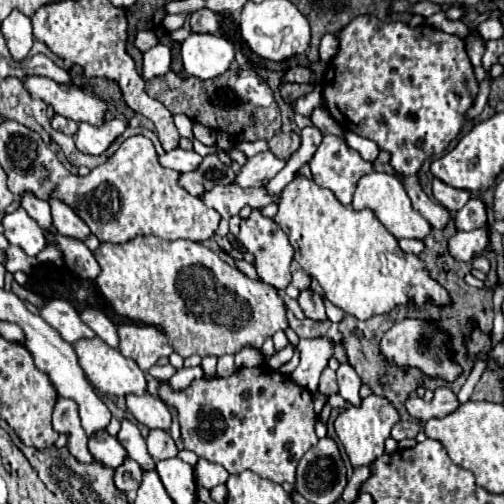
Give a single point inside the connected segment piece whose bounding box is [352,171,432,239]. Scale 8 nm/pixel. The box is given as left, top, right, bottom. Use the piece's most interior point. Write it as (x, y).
(384, 194)

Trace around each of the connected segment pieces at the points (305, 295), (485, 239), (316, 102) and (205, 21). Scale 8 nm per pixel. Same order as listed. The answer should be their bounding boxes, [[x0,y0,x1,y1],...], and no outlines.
[[298,291,326,321],[448,229,490,261],[294,91,322,117],[190,9,218,33]]

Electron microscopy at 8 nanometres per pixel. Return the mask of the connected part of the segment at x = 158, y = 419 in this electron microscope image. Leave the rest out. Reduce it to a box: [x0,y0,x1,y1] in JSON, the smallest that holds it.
[126,393,172,431]

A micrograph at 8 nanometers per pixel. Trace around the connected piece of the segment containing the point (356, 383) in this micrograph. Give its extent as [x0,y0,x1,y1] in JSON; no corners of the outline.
[336,365,362,407]

